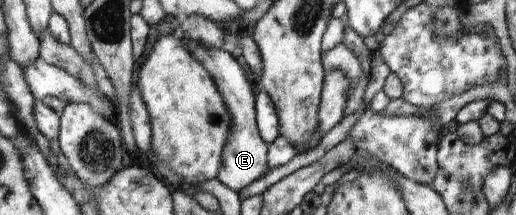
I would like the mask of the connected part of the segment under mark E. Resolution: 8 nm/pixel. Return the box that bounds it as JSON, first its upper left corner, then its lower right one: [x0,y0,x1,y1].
[186,40,269,193]

